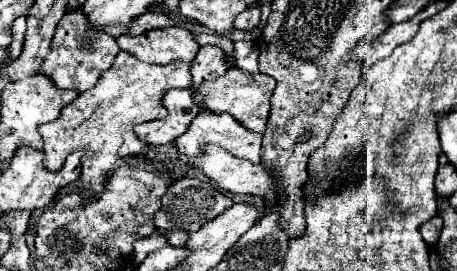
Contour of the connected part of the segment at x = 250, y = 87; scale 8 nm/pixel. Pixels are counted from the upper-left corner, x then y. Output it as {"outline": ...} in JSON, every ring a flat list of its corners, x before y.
{"outline":[[231,65,225,77,215,79,213,83,205,83,197,97,203,97,205,107,215,113,231,113,237,121,245,123,251,131,263,133,267,129,267,121,271,115,271,95,273,95,275,79,263,73,245,73,237,65]]}

